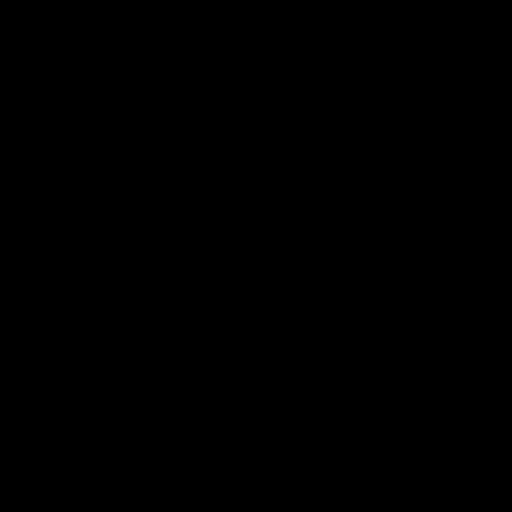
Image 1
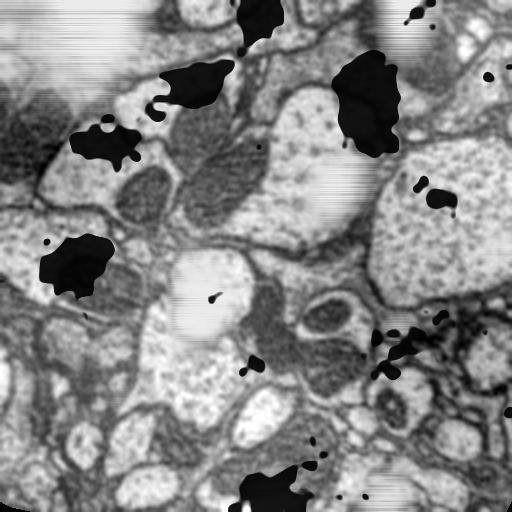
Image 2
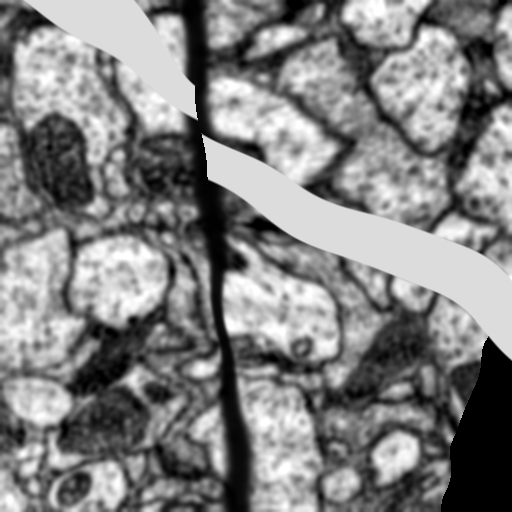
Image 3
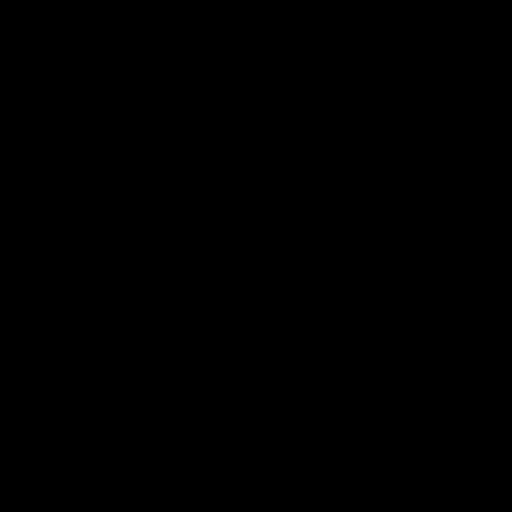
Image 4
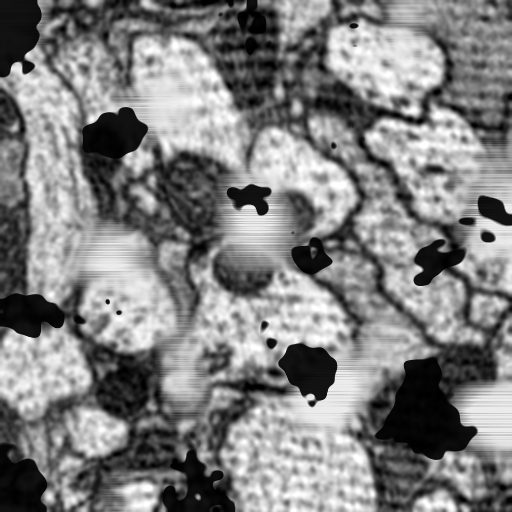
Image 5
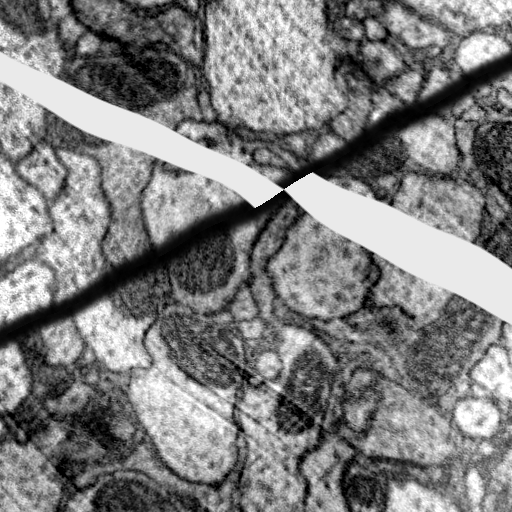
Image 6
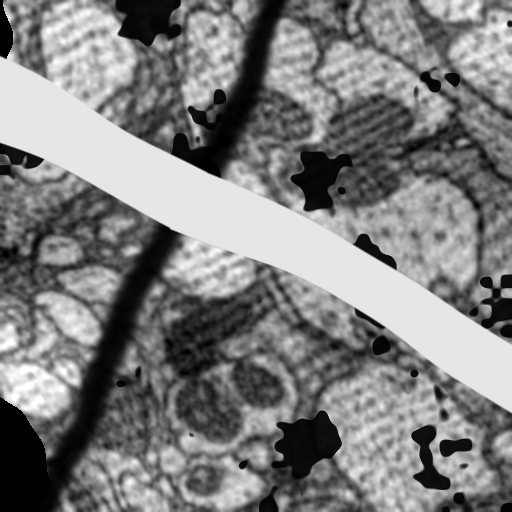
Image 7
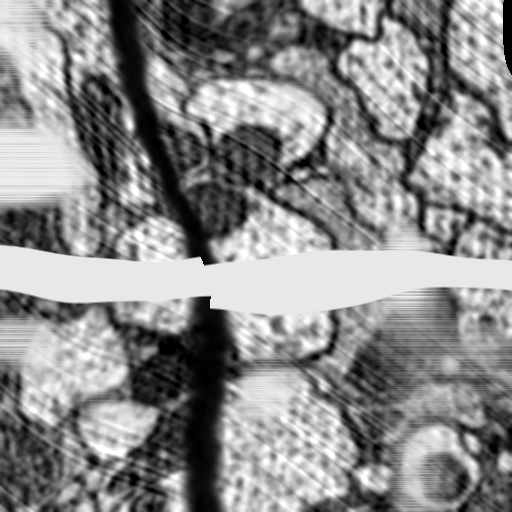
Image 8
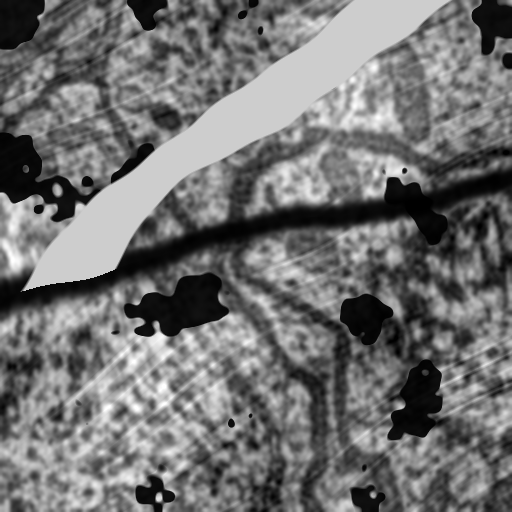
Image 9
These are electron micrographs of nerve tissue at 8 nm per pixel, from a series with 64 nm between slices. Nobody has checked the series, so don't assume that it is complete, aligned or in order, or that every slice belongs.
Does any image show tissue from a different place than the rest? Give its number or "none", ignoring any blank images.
9

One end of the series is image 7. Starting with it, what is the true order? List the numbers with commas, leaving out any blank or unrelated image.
7, 2, 3, 6, 8, 5

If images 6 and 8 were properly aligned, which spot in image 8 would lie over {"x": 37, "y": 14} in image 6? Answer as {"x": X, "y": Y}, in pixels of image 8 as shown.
{"x": 505, "y": 366}

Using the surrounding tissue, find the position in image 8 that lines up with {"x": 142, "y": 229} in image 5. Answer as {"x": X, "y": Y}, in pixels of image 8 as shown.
{"x": 143, "y": 181}

